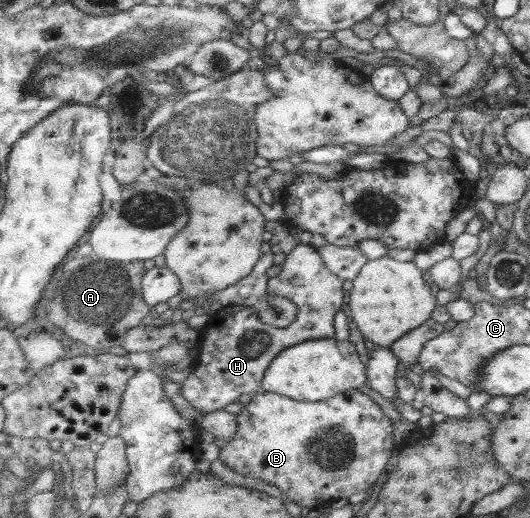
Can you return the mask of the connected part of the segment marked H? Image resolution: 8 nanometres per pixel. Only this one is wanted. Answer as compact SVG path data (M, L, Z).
M302 243L296 245L286 254L281 272L270 279L267 288L270 296L286 298L298 307L296 320L289 327L281 328L278 325L263 323L258 309L246 306L235 307L234 305L225 308L216 306L214 316L199 332L200 336L197 342L199 357L190 375L180 384L181 395L204 417L212 411L220 411L226 405L238 401L238 397L244 393L258 393L263 387L264 374L281 352L306 340L335 337L334 317L338 311L341 311L342 305L344 305L344 295L346 295L342 283L343 280L338 275L328 271L328 267L326 267L317 248Z

